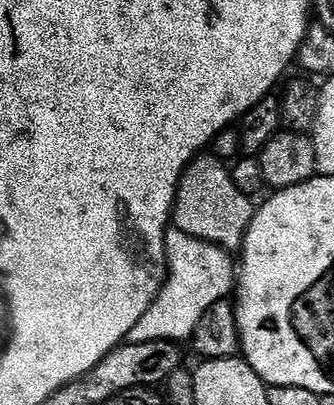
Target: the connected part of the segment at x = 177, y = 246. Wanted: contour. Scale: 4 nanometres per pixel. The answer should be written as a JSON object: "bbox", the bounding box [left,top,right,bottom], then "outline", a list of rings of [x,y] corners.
{"bbox":[127,226,236,343],"outline":[[[175,226],[169,227],[166,234],[166,250],[168,251],[168,275],[160,293],[154,302],[134,322],[134,330],[130,330],[127,343],[158,342],[174,340],[184,342],[191,339],[193,328],[202,318],[202,314],[214,304],[225,299],[236,284],[236,262],[227,249],[207,240],[194,239]]]}

